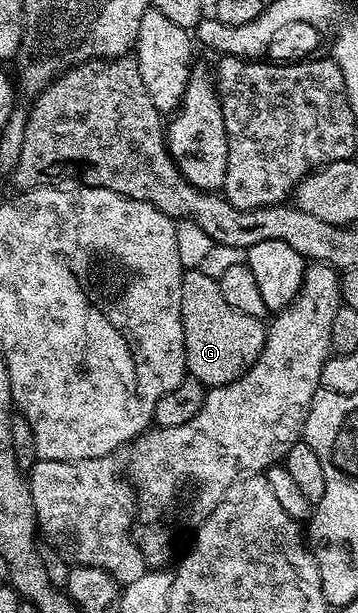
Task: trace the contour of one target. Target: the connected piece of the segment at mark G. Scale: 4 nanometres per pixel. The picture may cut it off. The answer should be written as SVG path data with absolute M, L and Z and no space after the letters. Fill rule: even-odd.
M186 269L183 276L181 319L186 371L192 377L199 378L207 388L233 382L250 370L265 347L266 323L255 316L235 312L235 308L223 300L217 278L207 276L200 269Z

